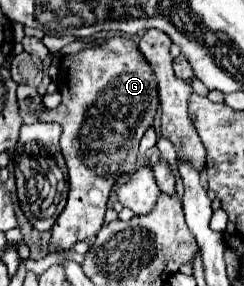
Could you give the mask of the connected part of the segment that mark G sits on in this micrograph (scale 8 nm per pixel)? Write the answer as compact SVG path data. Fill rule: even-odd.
M115 36L109 38L103 48L87 48L79 54L63 56L59 72L61 74L57 76L57 88L63 100L55 110L45 110L43 114L39 114L39 120L43 122L61 124L61 152L69 168L69 198L65 210L59 214L55 226L51 228L51 252L59 248L69 250L75 242L97 234L97 230L103 226L111 188L115 186L115 180L121 174L129 174L133 170L139 140L153 124L155 114L159 110L159 90L155 72L147 58L141 54L135 40Z

